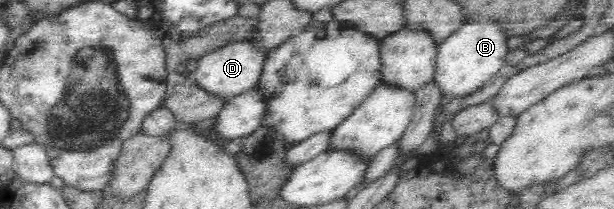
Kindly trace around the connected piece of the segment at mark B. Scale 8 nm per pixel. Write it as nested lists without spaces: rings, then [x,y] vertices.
[[[489,17],[467,19],[459,30],[450,34],[438,47],[434,84],[439,88],[442,97],[459,98],[472,95],[481,89],[505,65],[507,39],[499,23]]]

